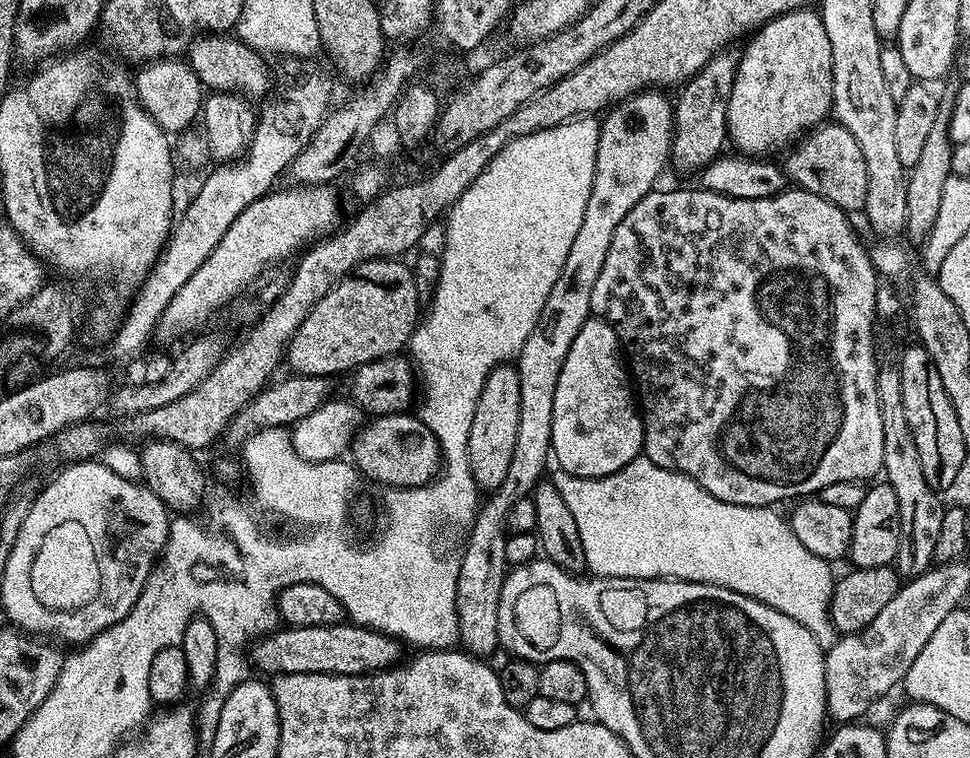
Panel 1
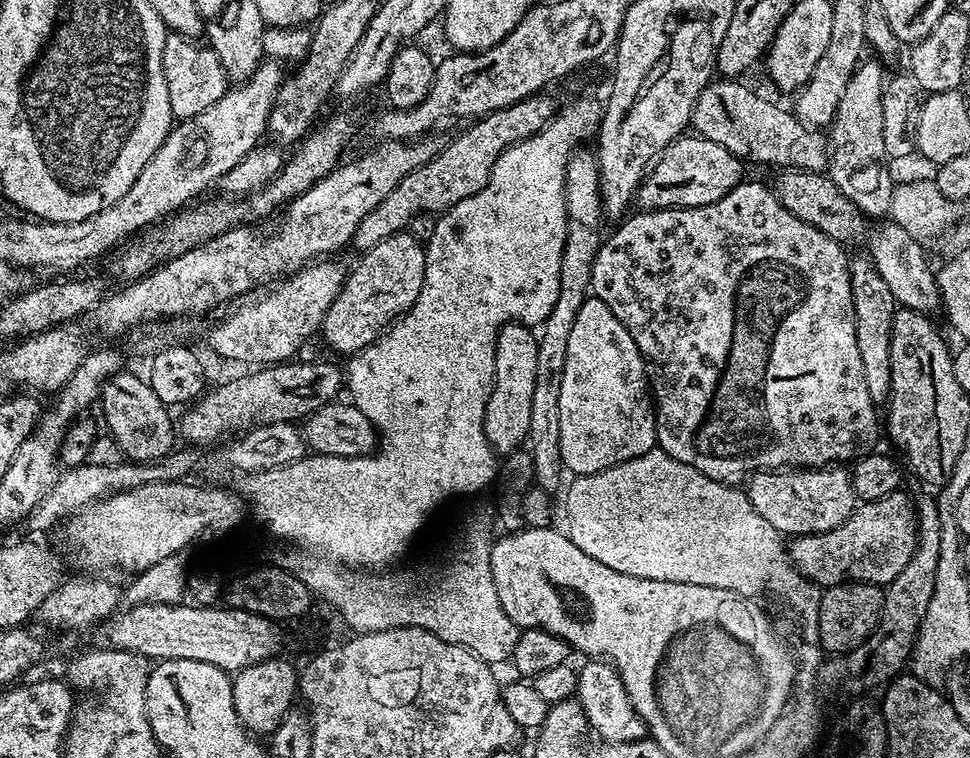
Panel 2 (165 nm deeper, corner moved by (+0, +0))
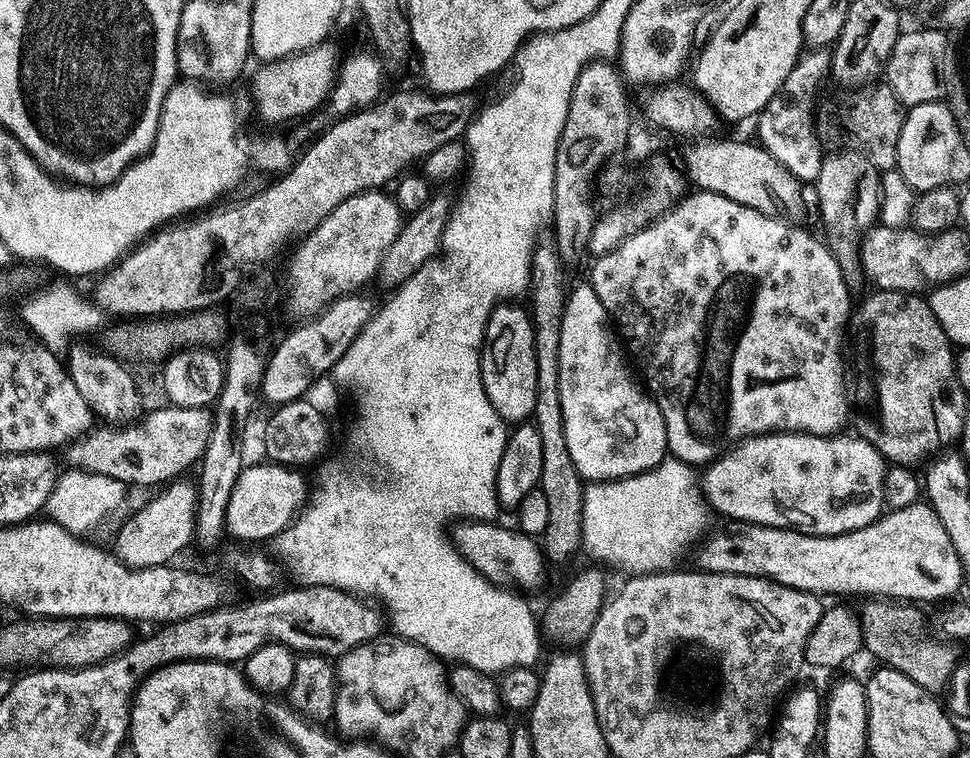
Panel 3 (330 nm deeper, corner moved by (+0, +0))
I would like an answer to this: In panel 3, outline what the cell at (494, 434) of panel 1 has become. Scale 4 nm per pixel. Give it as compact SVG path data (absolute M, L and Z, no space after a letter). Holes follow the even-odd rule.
M516 302L499 303L484 327L484 347L480 349L480 377L493 413L501 421L524 422L536 411L538 362L536 329L531 315Z

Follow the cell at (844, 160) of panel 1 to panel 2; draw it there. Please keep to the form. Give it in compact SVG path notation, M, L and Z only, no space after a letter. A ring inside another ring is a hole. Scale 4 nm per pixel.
M716 78L709 82L698 94L696 105L692 107L691 127L697 137L704 137L718 146L725 147L730 154L744 162L753 160L756 164L773 164L777 170L803 170L823 173L830 164L830 144L819 131L809 130L796 119L791 111L775 108L768 100L763 100L756 92L751 92L746 85L736 78Z

